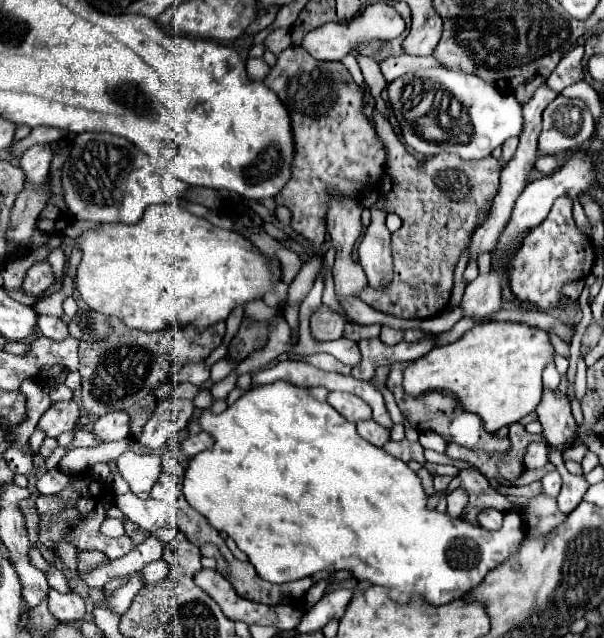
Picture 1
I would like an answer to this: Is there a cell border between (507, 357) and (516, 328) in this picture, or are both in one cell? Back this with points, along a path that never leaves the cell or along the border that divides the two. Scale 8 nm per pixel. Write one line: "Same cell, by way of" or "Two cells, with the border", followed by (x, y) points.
Same cell, by way of (517, 355)

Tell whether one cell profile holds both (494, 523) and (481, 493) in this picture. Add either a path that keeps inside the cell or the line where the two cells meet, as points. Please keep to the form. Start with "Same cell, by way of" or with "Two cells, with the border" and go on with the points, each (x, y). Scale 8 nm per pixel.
Two cells, with the border (478, 523), (479, 520), (477, 519), (477, 515), (479, 515), (479, 511), (481, 511), (481, 509), (496, 509), (502, 511), (504, 514)

